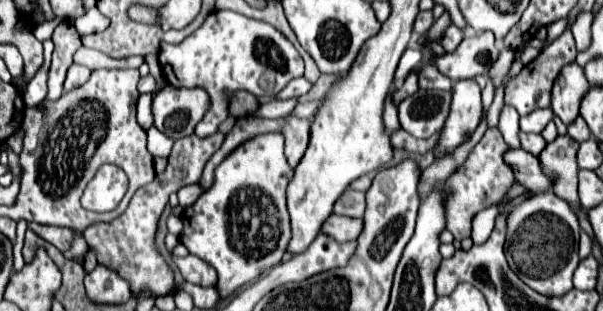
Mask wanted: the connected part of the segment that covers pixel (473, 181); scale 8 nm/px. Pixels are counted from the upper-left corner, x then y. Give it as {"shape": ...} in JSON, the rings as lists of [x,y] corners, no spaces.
{"shape":[[[494,127],[494,129],[488,129],[484,133],[484,137],[480,139],[480,143],[472,149],[472,153],[468,155],[468,159],[464,161],[464,165],[460,165],[442,185],[440,189],[446,195],[446,203],[444,203],[444,217],[446,217],[446,229],[454,235],[454,239],[462,241],[464,237],[470,237],[470,223],[472,223],[472,217],[490,207],[492,203],[496,205],[502,195],[512,187],[512,183],[516,181],[514,179],[514,173],[510,171],[510,165],[504,163],[502,159],[502,151],[508,151],[508,145],[504,143],[500,131]]]}

